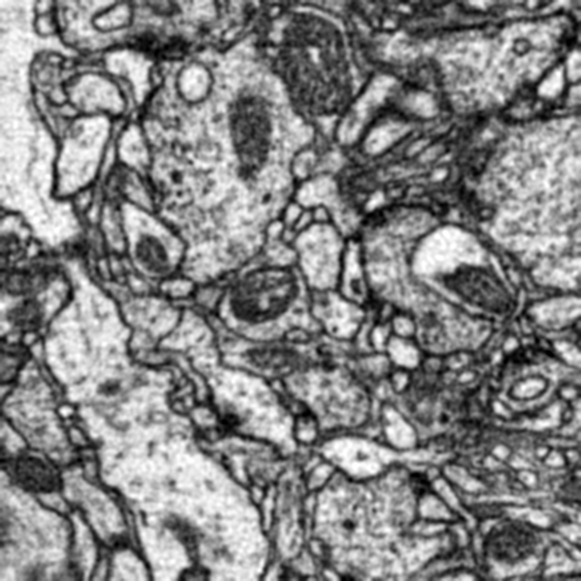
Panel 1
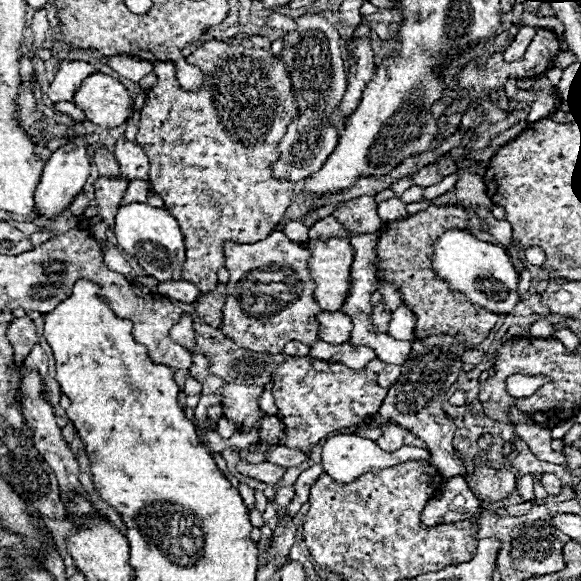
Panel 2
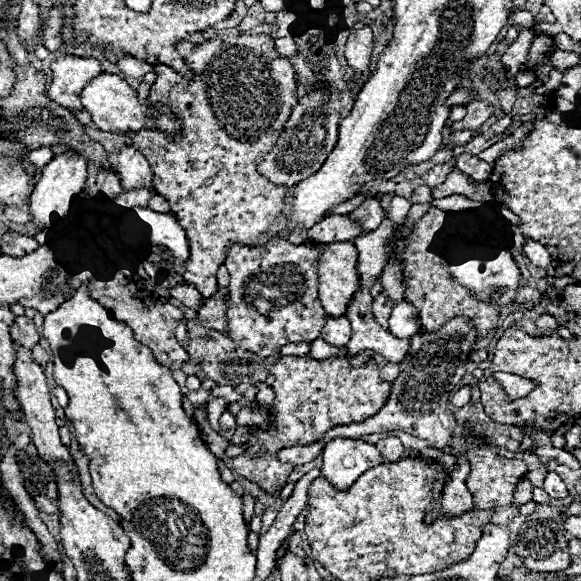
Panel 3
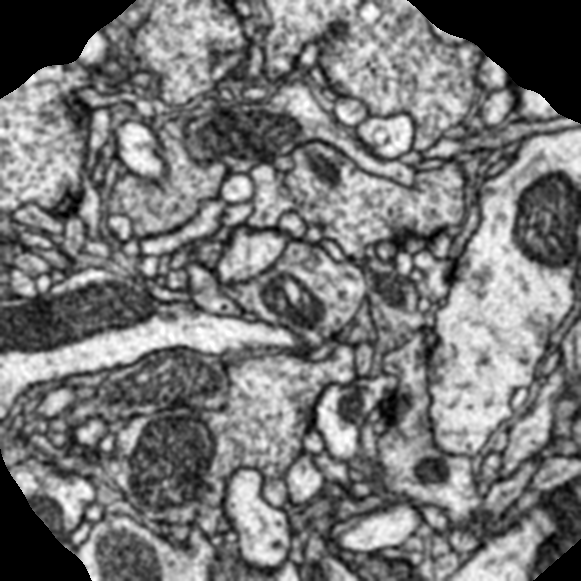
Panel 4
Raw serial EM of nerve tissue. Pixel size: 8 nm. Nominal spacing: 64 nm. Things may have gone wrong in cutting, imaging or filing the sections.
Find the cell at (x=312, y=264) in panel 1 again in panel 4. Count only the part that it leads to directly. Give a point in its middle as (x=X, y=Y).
(x=249, y=253)

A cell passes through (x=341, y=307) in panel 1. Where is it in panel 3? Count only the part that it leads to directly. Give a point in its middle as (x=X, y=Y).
(x=338, y=331)

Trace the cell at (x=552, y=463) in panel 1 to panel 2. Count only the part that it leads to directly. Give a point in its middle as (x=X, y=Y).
(x=575, y=459)

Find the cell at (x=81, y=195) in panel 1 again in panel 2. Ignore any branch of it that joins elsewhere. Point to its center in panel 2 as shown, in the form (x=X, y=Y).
(x=79, y=205)

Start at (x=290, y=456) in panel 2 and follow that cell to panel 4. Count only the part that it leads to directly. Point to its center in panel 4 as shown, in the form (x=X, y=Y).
(x=244, y=134)

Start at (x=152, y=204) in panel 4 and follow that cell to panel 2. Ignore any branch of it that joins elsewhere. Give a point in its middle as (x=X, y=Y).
(x=402, y=257)

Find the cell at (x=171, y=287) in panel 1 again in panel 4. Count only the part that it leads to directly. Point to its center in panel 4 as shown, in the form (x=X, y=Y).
(x=363, y=358)

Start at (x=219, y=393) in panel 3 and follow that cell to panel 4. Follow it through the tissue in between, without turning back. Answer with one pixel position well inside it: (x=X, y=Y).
(x=403, y=262)

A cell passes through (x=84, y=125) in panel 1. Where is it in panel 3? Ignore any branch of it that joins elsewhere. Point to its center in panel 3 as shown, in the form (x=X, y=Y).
(x=64, y=177)

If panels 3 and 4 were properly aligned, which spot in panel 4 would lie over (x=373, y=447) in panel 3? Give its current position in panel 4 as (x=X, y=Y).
(x=354, y=125)

